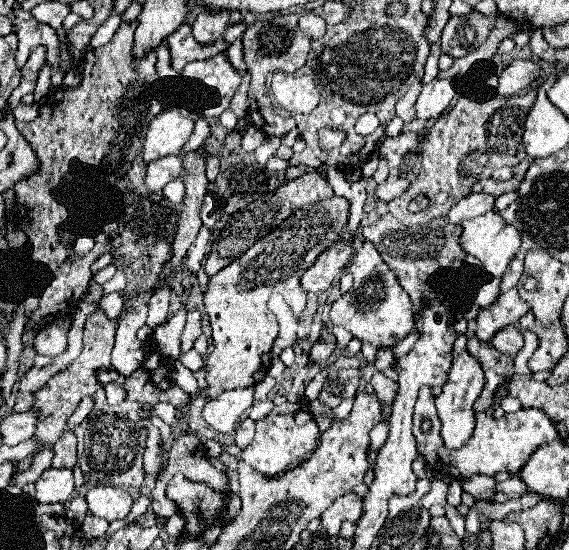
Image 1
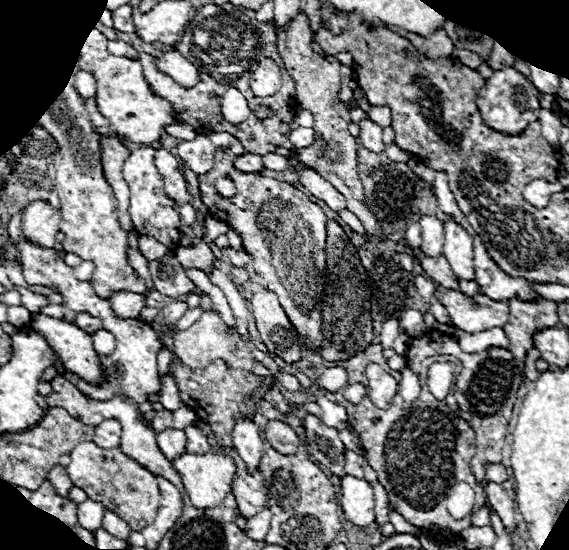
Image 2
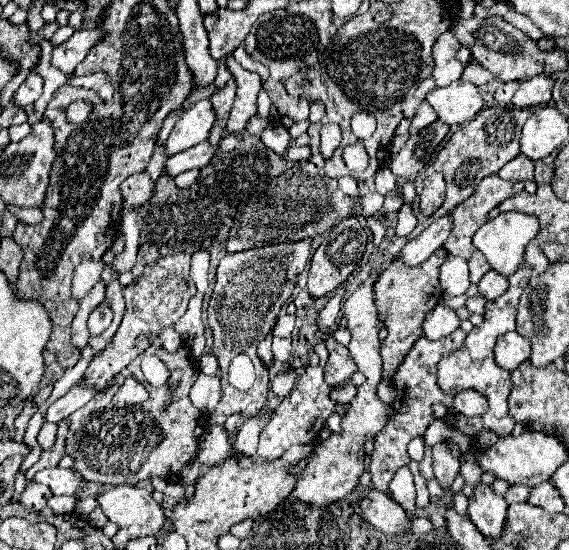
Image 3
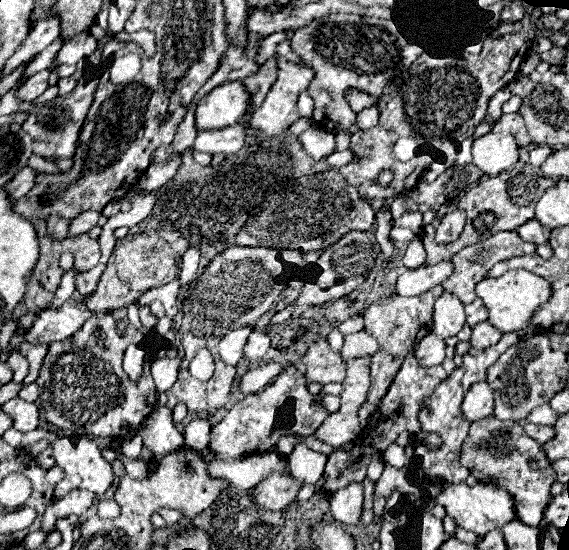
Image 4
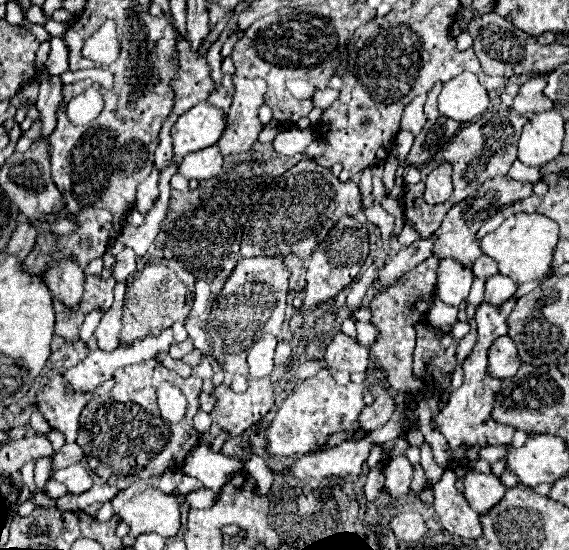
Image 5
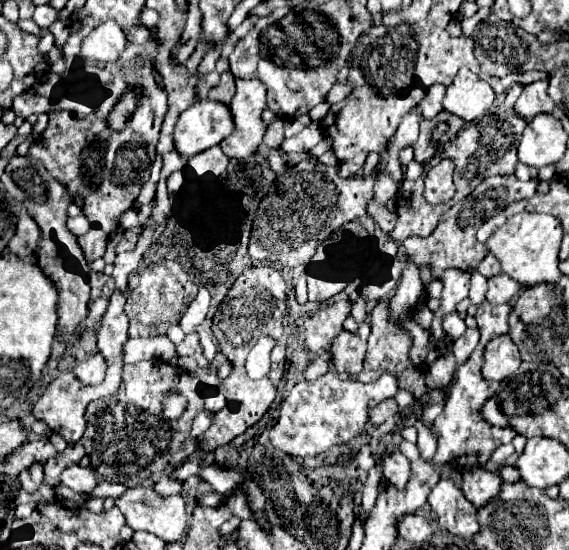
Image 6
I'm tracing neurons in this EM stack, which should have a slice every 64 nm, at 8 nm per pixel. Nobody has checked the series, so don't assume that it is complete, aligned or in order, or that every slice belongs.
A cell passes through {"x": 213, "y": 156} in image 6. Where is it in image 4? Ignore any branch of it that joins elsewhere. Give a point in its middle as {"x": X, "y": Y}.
{"x": 227, "y": 142}

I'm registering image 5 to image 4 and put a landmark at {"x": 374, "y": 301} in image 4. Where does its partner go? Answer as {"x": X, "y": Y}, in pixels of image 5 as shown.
{"x": 374, "y": 285}

